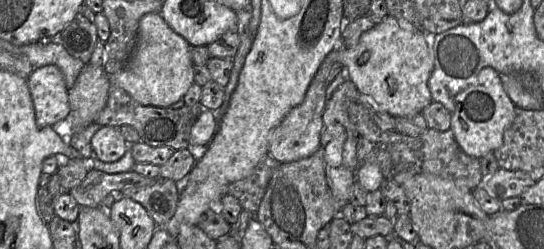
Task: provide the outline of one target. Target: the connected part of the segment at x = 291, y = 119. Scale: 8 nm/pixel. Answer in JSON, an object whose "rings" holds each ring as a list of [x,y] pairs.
{"rings":[[[314,77],[303,102],[293,108],[273,130],[269,140],[269,156],[279,163],[290,163],[312,156],[320,149],[320,136],[323,126],[327,81],[316,81]]]}

